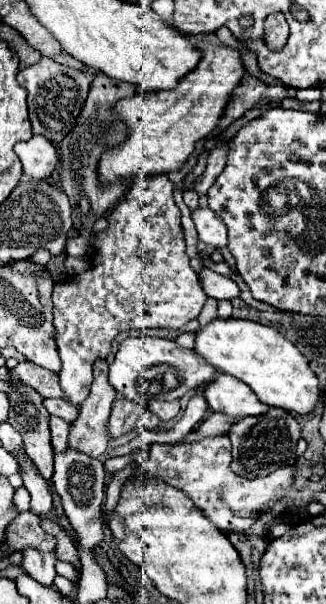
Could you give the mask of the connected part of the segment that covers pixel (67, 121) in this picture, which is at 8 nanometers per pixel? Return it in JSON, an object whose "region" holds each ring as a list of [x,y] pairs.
{"region":[[[43,56],[37,64],[23,68],[17,74],[17,80],[29,94],[27,102],[33,134],[41,134],[53,144],[59,144],[71,132],[71,126],[77,122],[77,116],[83,110],[83,102],[87,100],[87,94],[91,90],[91,80],[81,70],[61,66],[47,56]]]}

